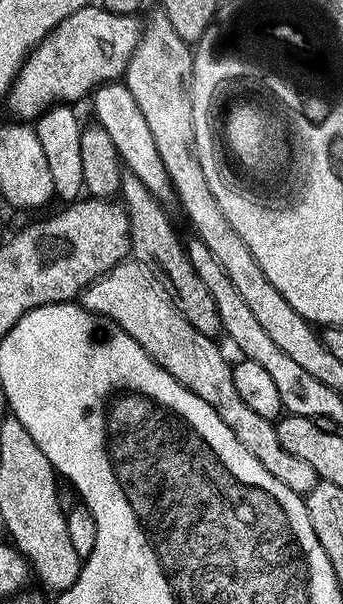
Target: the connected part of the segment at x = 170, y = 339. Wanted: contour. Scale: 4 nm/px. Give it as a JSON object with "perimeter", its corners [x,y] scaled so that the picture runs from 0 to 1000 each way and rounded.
{"perimeter":[[[370,427],[242,478],[230,502],[274,523],[303,526],[329,541],[382,553],[382,560],[394,560],[394,566],[405,566],[405,573],[417,573],[434,591],[487,613],[499,626],[592,659],[592,666],[603,666],[603,672],[615,672],[615,679],[627,679],[627,685],[638,685],[638,692],[673,705],[673,719],[708,732],[711,742],[761,767],[767,778],[778,778],[778,785],[802,785],[802,791],[813,791],[837,811],[886,818],[924,803],[924,786],[910,772],[813,738],[805,700],[755,692],[755,685],[743,685],[743,679],[732,679],[720,666],[697,659],[671,598],[656,598],[653,586],[621,571],[612,558],[580,553],[580,546],[569,546],[557,533],[522,520],[504,505],[504,492],[487,487],[481,475],[446,459],[429,440]]]}

